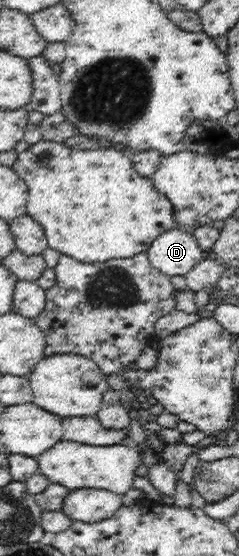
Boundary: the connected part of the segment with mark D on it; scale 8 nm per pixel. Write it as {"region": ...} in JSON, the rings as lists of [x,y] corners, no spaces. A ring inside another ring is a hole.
{"region":[[[178,228],[160,234],[146,253],[154,268],[170,276],[185,276],[204,260],[197,238]]]}

